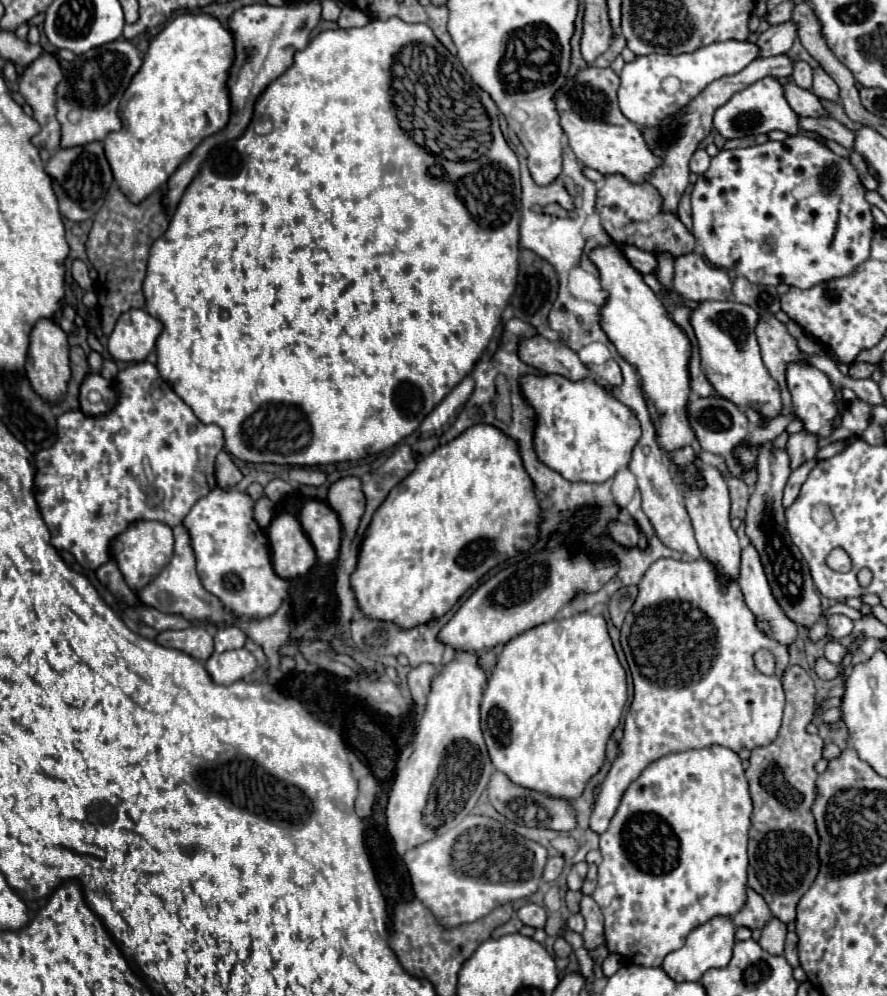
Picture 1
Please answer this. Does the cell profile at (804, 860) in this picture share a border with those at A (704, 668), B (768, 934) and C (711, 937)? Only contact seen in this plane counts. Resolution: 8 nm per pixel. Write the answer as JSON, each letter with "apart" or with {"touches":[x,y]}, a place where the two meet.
{"A":{"touches":[782,712]},"B":{"touches":[779,919]},"C":"apart"}

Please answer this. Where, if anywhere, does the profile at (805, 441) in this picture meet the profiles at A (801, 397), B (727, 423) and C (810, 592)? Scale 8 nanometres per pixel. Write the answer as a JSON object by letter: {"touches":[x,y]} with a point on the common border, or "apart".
{"A":{"touches":[811,434]},"B":"apart","C":{"touches":[789,459]}}

